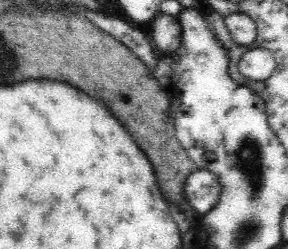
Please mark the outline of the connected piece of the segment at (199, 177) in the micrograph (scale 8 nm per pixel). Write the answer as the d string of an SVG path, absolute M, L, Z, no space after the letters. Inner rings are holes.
M195 168L184 179L182 194L183 199L200 218L217 205L221 190L214 173L205 168Z

